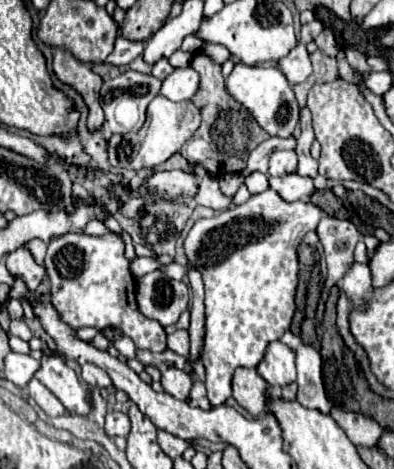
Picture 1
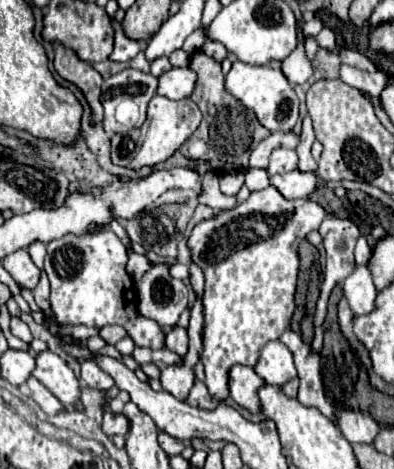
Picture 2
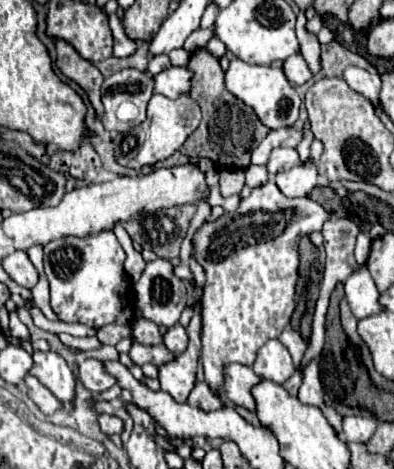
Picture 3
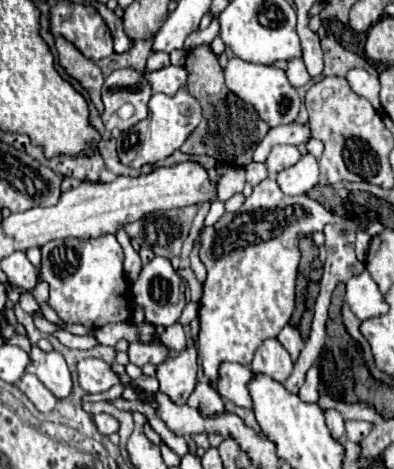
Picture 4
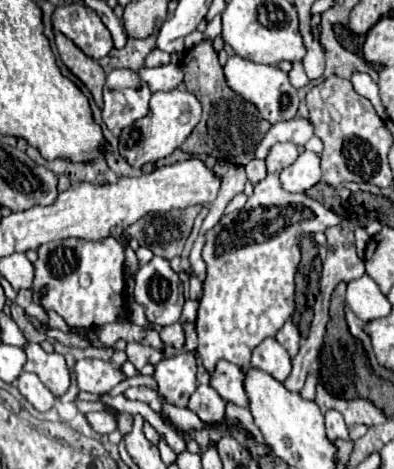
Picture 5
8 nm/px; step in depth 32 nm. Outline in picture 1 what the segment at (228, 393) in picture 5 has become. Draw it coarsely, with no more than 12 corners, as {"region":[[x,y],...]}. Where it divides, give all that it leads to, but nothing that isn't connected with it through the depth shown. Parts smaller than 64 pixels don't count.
{"region":[[238,368],[234,398],[252,416],[268,412],[268,382]]}

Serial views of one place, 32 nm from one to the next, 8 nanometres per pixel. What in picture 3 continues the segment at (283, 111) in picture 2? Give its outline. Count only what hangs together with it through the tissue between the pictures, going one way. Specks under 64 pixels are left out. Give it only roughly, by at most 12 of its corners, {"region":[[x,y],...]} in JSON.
{"region":[[236,58],[226,88],[270,130],[294,126],[300,98],[280,68]]}

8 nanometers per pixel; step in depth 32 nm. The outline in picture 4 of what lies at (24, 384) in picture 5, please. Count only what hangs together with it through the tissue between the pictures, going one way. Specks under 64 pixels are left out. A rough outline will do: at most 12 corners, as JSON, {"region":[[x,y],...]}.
{"region":[[24,374],[18,388],[40,412],[52,412],[56,398],[34,374]]}

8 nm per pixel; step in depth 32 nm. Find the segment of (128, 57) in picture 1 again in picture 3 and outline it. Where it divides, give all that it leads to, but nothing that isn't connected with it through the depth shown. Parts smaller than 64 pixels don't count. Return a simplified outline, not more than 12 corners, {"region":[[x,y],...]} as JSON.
{"region":[[108,16],[114,34],[114,58],[128,58],[138,44],[130,40],[116,16]]}

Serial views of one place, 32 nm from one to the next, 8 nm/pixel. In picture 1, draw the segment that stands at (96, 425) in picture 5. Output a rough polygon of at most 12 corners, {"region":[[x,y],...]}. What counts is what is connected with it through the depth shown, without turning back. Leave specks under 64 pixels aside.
{"region":[[108,412],[106,434],[128,436],[130,418],[124,412]]}

